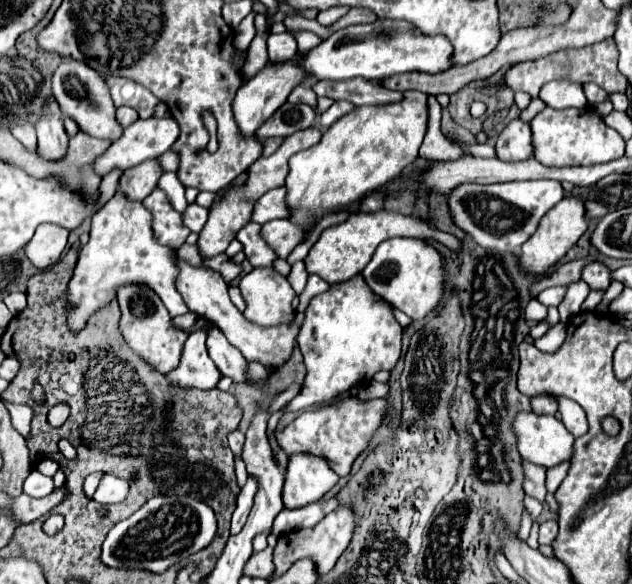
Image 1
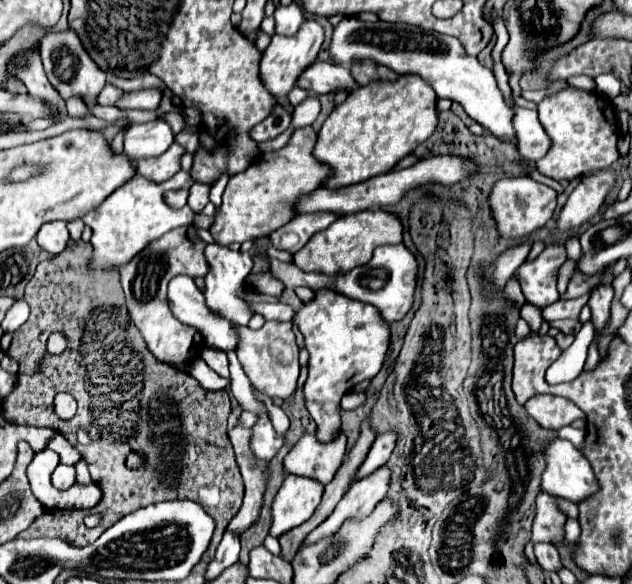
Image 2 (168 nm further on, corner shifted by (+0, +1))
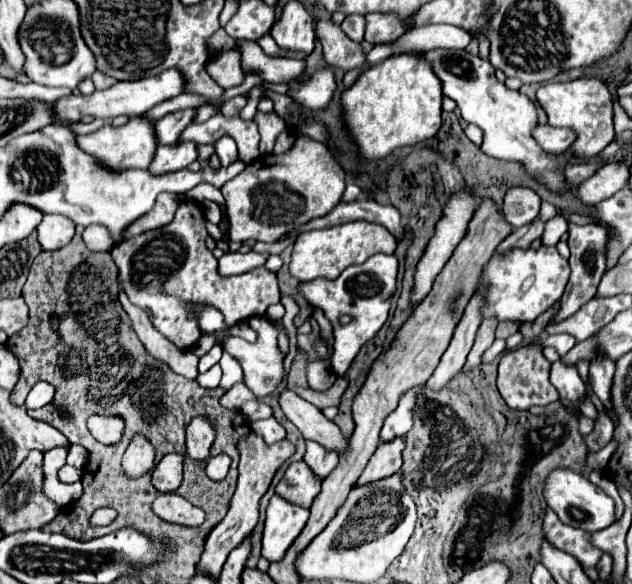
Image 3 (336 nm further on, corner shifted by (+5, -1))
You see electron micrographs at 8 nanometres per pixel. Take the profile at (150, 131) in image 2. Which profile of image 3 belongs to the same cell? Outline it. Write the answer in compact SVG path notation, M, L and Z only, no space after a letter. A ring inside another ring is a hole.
M186 109L186 111L168 113L162 119L158 119L154 123L154 133L156 133L158 145L172 145L178 139L178 135L182 133L182 129L192 123L192 117L194 117L194 111Z

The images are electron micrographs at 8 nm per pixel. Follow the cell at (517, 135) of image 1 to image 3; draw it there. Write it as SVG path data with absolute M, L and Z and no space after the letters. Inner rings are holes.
M536 125L536 129L532 131L532 137L538 141L538 145L546 151L546 153L564 153L570 143L574 141L574 131L570 129L554 129L550 125Z

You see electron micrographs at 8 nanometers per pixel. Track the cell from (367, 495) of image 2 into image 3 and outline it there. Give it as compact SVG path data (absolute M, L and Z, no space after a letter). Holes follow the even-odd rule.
M394 439L390 443L380 443L378 451L372 455L368 461L364 473L356 481L356 485L366 485L374 483L380 479L388 479L402 467L402 449L404 449L404 439Z

